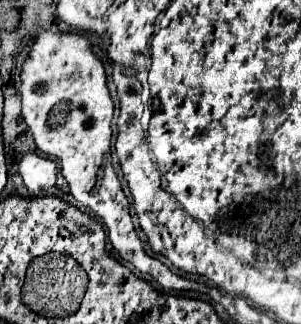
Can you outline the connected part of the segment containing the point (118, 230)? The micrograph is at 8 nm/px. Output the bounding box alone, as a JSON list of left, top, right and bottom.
[18,30,200,290]

